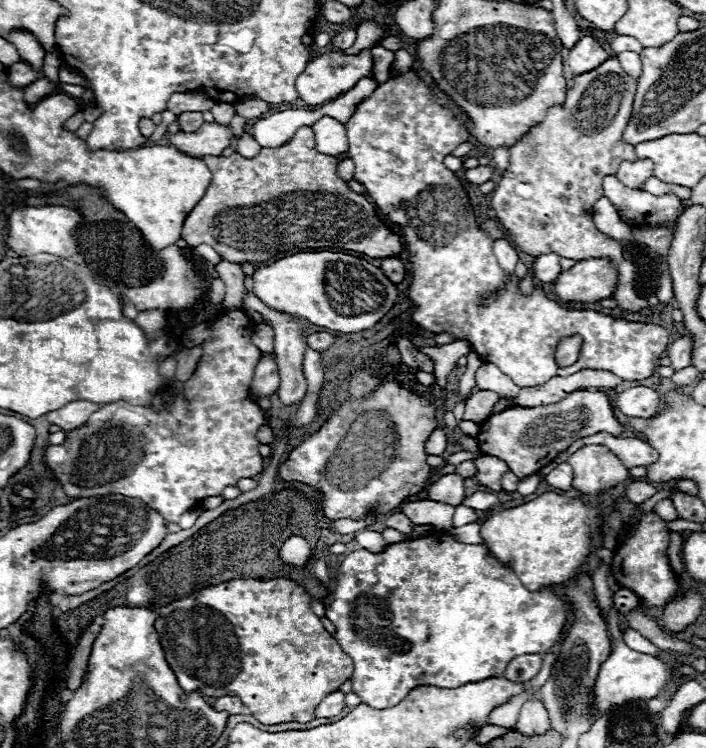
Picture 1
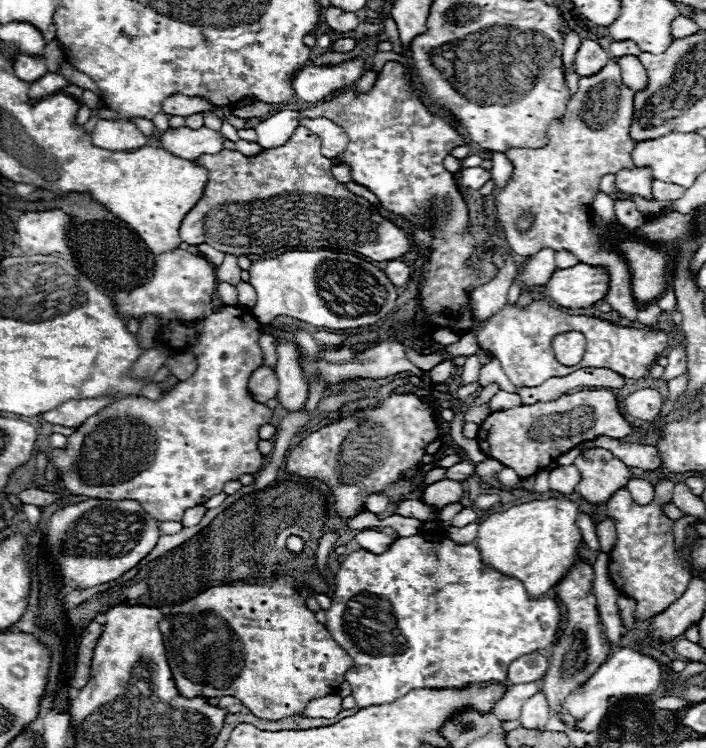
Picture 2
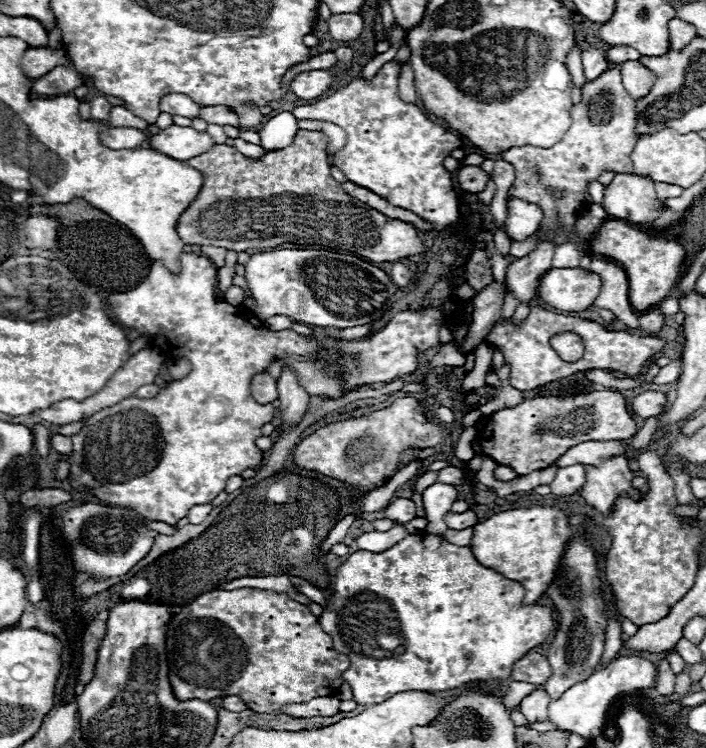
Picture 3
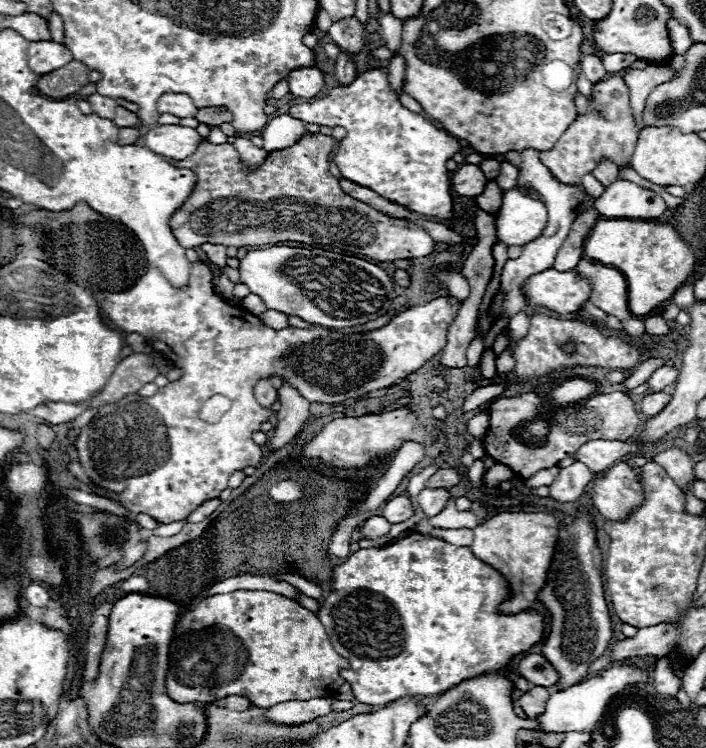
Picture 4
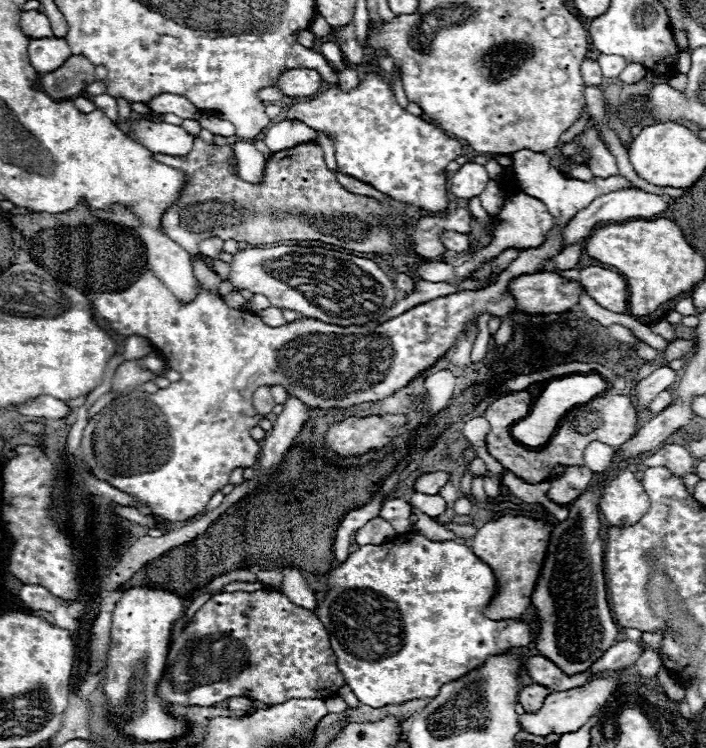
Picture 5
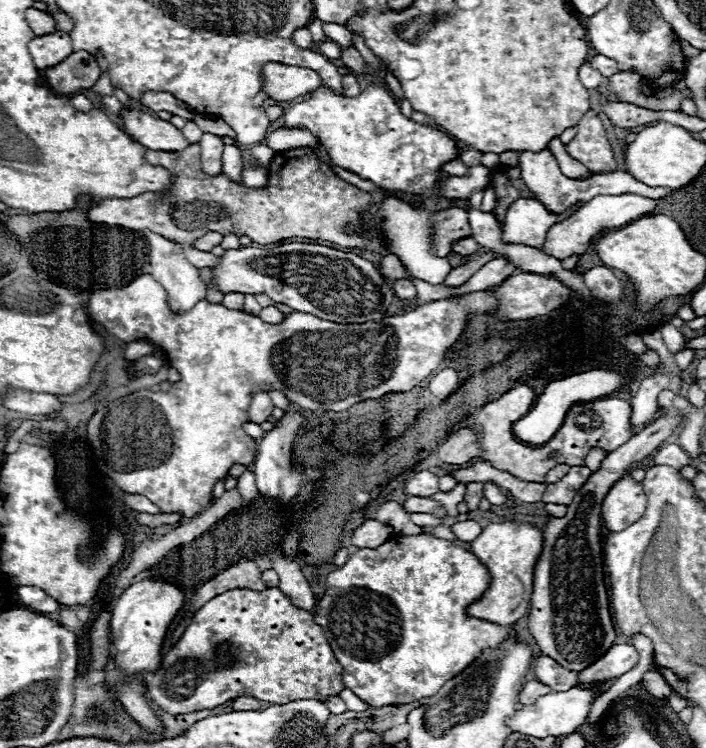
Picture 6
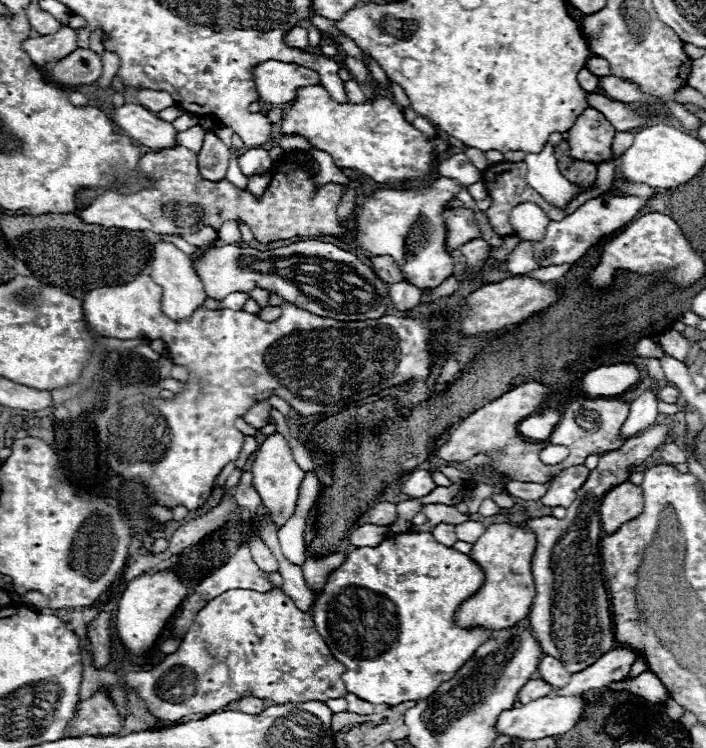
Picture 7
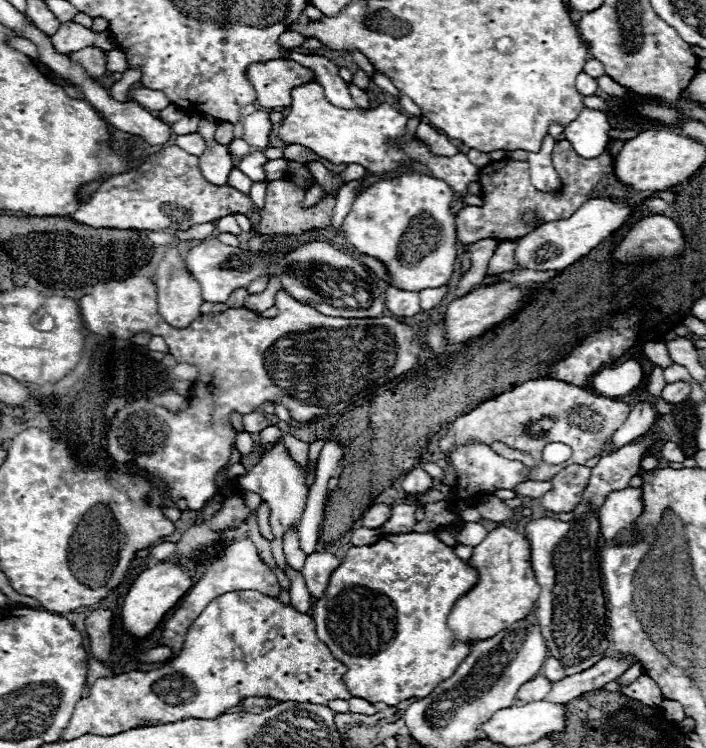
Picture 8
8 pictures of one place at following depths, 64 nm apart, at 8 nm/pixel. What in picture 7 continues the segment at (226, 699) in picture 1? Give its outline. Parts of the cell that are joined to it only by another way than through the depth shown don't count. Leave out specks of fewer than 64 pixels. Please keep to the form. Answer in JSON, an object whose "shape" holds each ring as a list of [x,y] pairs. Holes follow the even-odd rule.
{"shape":[[[248,696],[248,698],[240,698],[234,706],[236,710],[240,712],[246,712],[246,714],[258,714],[264,710],[264,700],[260,698],[254,698],[254,696]]]}

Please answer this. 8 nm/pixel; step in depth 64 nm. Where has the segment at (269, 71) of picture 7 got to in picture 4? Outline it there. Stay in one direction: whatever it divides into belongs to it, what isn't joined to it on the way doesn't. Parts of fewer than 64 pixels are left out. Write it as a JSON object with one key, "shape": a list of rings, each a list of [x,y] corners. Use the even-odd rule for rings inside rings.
{"shape":[[[318,68],[292,70],[288,86],[290,92],[298,98],[314,98],[324,88],[324,74]]]}

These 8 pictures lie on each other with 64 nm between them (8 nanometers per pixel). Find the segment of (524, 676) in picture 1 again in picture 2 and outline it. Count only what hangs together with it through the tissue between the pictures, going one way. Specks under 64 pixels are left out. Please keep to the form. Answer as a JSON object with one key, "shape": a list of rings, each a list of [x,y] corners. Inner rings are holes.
{"shape":[[[532,652],[532,654],[526,654],[522,658],[516,658],[510,666],[508,666],[508,676],[506,680],[510,684],[522,684],[522,682],[532,682],[532,680],[538,680],[546,674],[548,670],[548,658],[538,654],[538,652]]]}

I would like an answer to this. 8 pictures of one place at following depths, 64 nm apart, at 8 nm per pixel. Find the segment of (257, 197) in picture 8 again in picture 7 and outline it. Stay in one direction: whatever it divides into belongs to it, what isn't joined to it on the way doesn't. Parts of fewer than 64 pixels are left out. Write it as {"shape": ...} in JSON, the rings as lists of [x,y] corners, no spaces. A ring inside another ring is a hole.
{"shape":[[[254,174],[254,176],[248,176],[248,190],[256,196],[262,196],[262,192],[268,188],[268,182],[270,182],[270,176],[268,174]]]}

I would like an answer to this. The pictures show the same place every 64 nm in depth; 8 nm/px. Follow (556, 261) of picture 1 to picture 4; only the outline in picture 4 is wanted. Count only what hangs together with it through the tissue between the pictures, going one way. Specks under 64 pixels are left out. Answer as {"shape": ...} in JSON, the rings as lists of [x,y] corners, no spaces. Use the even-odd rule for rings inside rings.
{"shape":[[[526,150],[526,152],[524,152],[524,166],[522,166],[522,172],[520,172],[520,176],[518,176],[518,182],[528,182],[538,194],[544,196],[546,208],[548,208],[548,224],[546,224],[544,232],[542,232],[536,240],[532,240],[530,244],[524,246],[522,256],[518,256],[516,260],[508,260],[506,266],[502,268],[500,284],[508,284],[508,298],[504,300],[502,308],[508,310],[510,316],[518,314],[520,310],[526,310],[526,296],[524,296],[524,290],[522,290],[524,282],[526,282],[530,276],[534,276],[534,274],[538,274],[538,272],[544,272],[544,270],[548,270],[548,268],[552,266],[556,252],[560,250],[564,238],[566,238],[568,232],[570,232],[572,220],[578,216],[578,212],[586,210],[586,208],[592,206],[592,202],[594,202],[594,200],[586,194],[586,190],[584,190],[582,186],[574,188],[574,186],[566,186],[566,184],[558,182],[558,180],[548,172],[548,168],[540,162],[540,158],[538,158],[538,154],[536,154],[534,150]]]}

